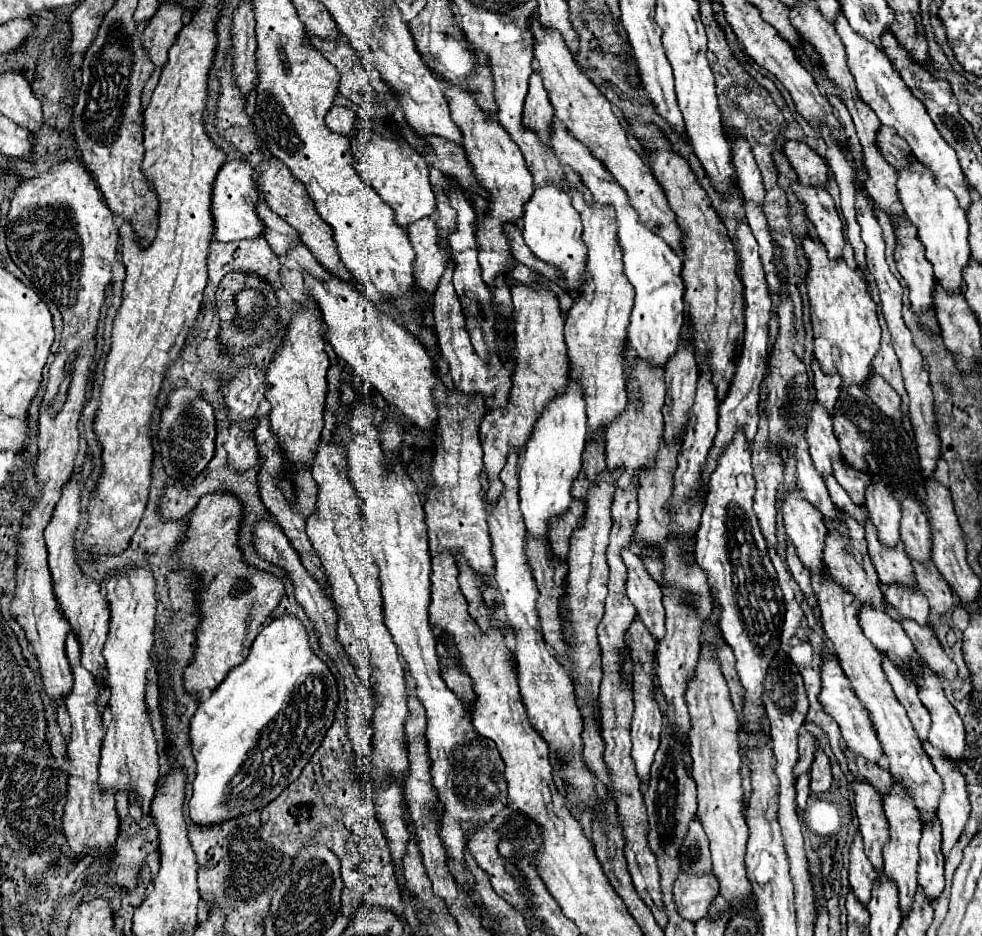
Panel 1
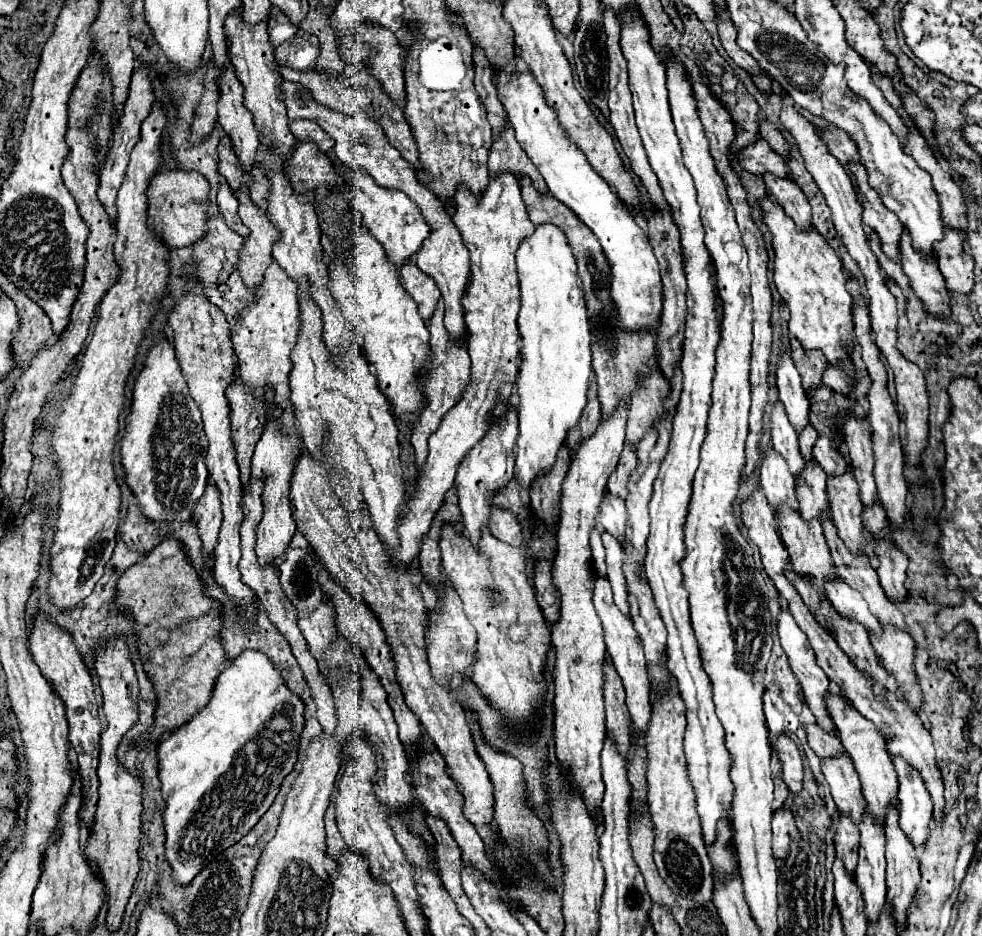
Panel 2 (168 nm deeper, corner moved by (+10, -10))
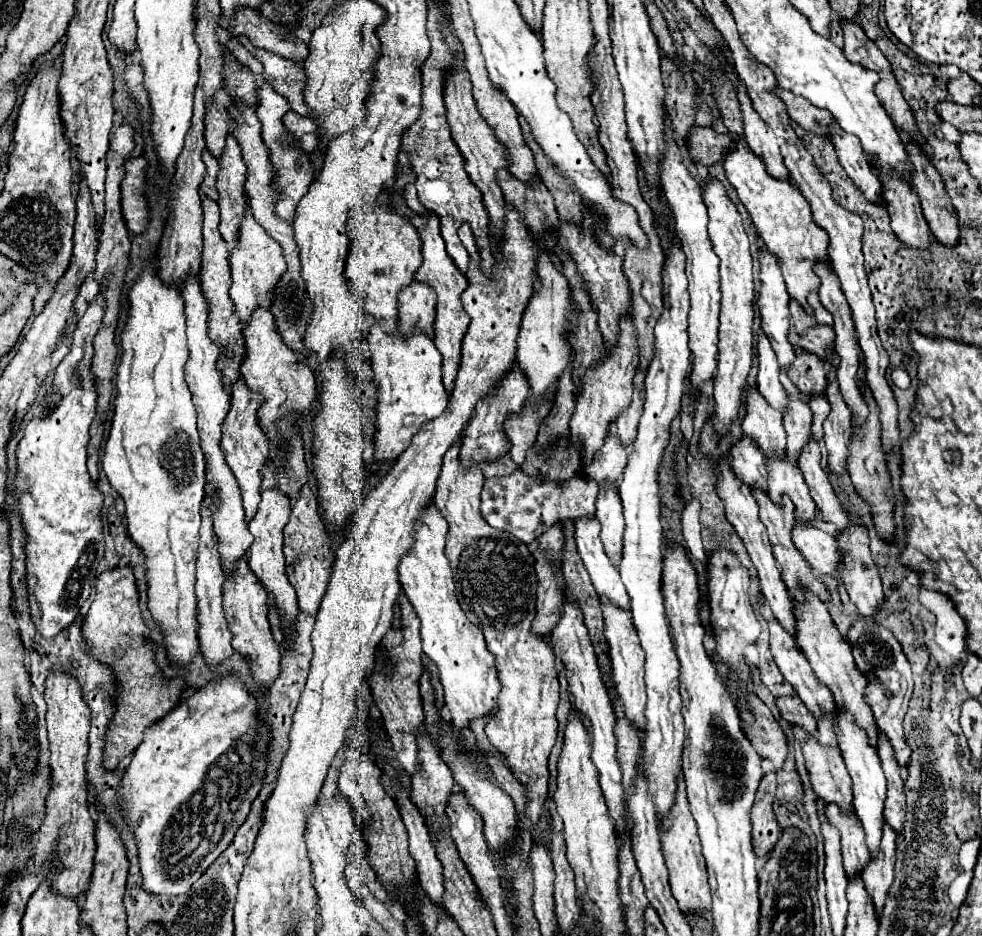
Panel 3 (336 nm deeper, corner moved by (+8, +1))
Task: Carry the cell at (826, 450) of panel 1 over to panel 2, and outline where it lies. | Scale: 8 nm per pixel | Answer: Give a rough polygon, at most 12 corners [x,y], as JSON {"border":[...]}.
{"border":[[789,352],[777,362],[777,390],[791,424],[809,424],[809,400]]}

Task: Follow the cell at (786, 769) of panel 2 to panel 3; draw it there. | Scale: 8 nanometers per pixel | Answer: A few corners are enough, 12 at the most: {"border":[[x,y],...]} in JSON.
{"border":[[755,693],[755,725],[743,725],[755,751],[781,771],[787,735]]}

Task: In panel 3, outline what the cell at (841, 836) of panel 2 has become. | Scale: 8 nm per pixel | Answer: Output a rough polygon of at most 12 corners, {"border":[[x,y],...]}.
{"border":[[801,743],[813,789],[851,809],[851,777],[839,749]]}

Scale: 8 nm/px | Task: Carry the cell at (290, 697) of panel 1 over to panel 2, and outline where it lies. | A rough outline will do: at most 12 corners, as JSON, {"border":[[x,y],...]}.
{"border":[[245,650],[157,748],[191,884],[269,810],[303,702]]}

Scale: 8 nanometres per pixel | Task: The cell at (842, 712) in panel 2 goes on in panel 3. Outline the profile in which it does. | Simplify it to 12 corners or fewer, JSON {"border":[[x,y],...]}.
{"border":[[795,603],[797,645],[877,749],[867,679],[827,607]]}

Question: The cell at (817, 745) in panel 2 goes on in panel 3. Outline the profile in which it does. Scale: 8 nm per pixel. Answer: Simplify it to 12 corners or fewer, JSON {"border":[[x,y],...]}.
{"border":[[779,697],[783,719],[817,735],[817,721],[799,697]]}

